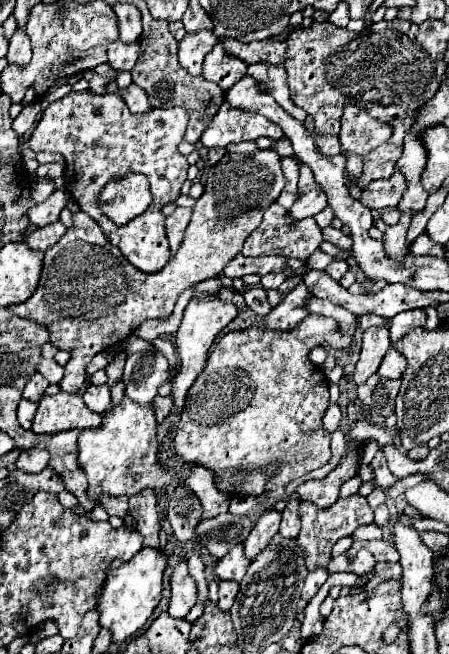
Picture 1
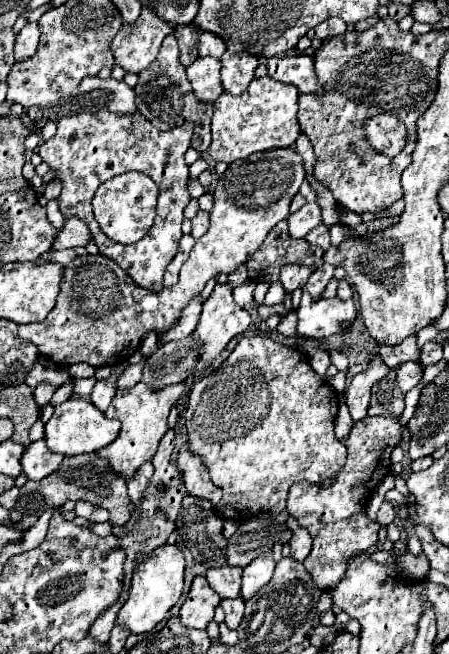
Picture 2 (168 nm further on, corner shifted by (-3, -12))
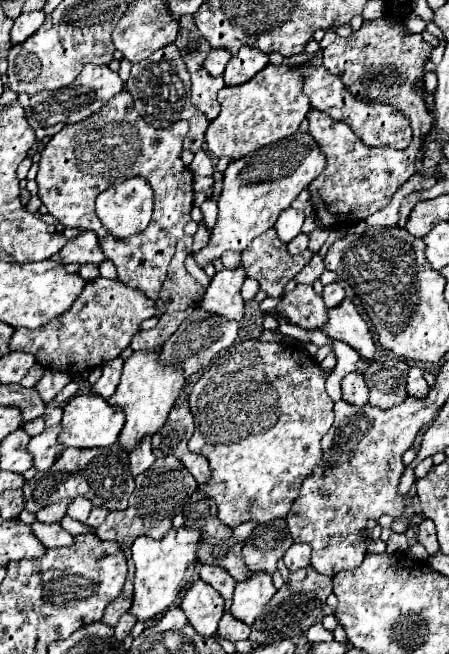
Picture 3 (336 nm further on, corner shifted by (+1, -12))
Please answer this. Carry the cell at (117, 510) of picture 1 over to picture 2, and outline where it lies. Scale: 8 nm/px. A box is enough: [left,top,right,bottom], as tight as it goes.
[16,452,134,526]

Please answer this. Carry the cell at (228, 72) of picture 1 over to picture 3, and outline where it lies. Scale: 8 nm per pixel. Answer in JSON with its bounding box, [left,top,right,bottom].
[224,46,268,86]

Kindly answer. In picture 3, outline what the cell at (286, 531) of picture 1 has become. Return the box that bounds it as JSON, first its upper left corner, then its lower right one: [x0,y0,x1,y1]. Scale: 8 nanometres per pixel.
[284,544,310,570]

